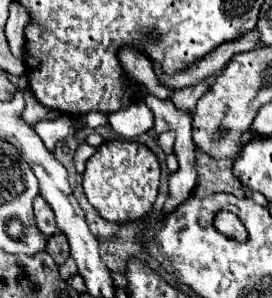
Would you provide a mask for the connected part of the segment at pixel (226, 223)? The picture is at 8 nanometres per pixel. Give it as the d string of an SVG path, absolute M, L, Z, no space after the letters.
M219 211L217 213L215 229L219 229L219 233L227 235L229 239L237 239L237 241L245 241L247 239L247 231L245 231L243 223L229 211Z

